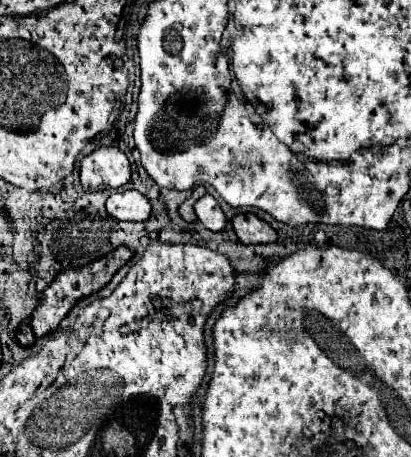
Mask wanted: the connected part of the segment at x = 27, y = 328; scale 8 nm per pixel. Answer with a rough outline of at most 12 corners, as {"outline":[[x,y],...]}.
{"outline":[[23,323],[17,331],[17,341],[23,347],[35,343],[35,333],[29,323]]}

